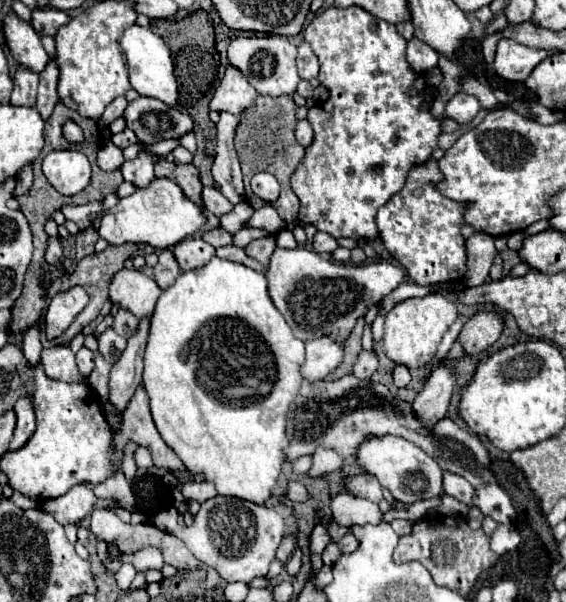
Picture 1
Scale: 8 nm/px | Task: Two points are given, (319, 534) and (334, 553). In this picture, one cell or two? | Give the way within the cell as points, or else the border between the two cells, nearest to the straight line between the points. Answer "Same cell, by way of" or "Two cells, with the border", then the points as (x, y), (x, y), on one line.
Two cells, with the border (323, 565), (323, 561), (321, 560), (321, 554), (324, 552), (324, 549), (333, 542)

